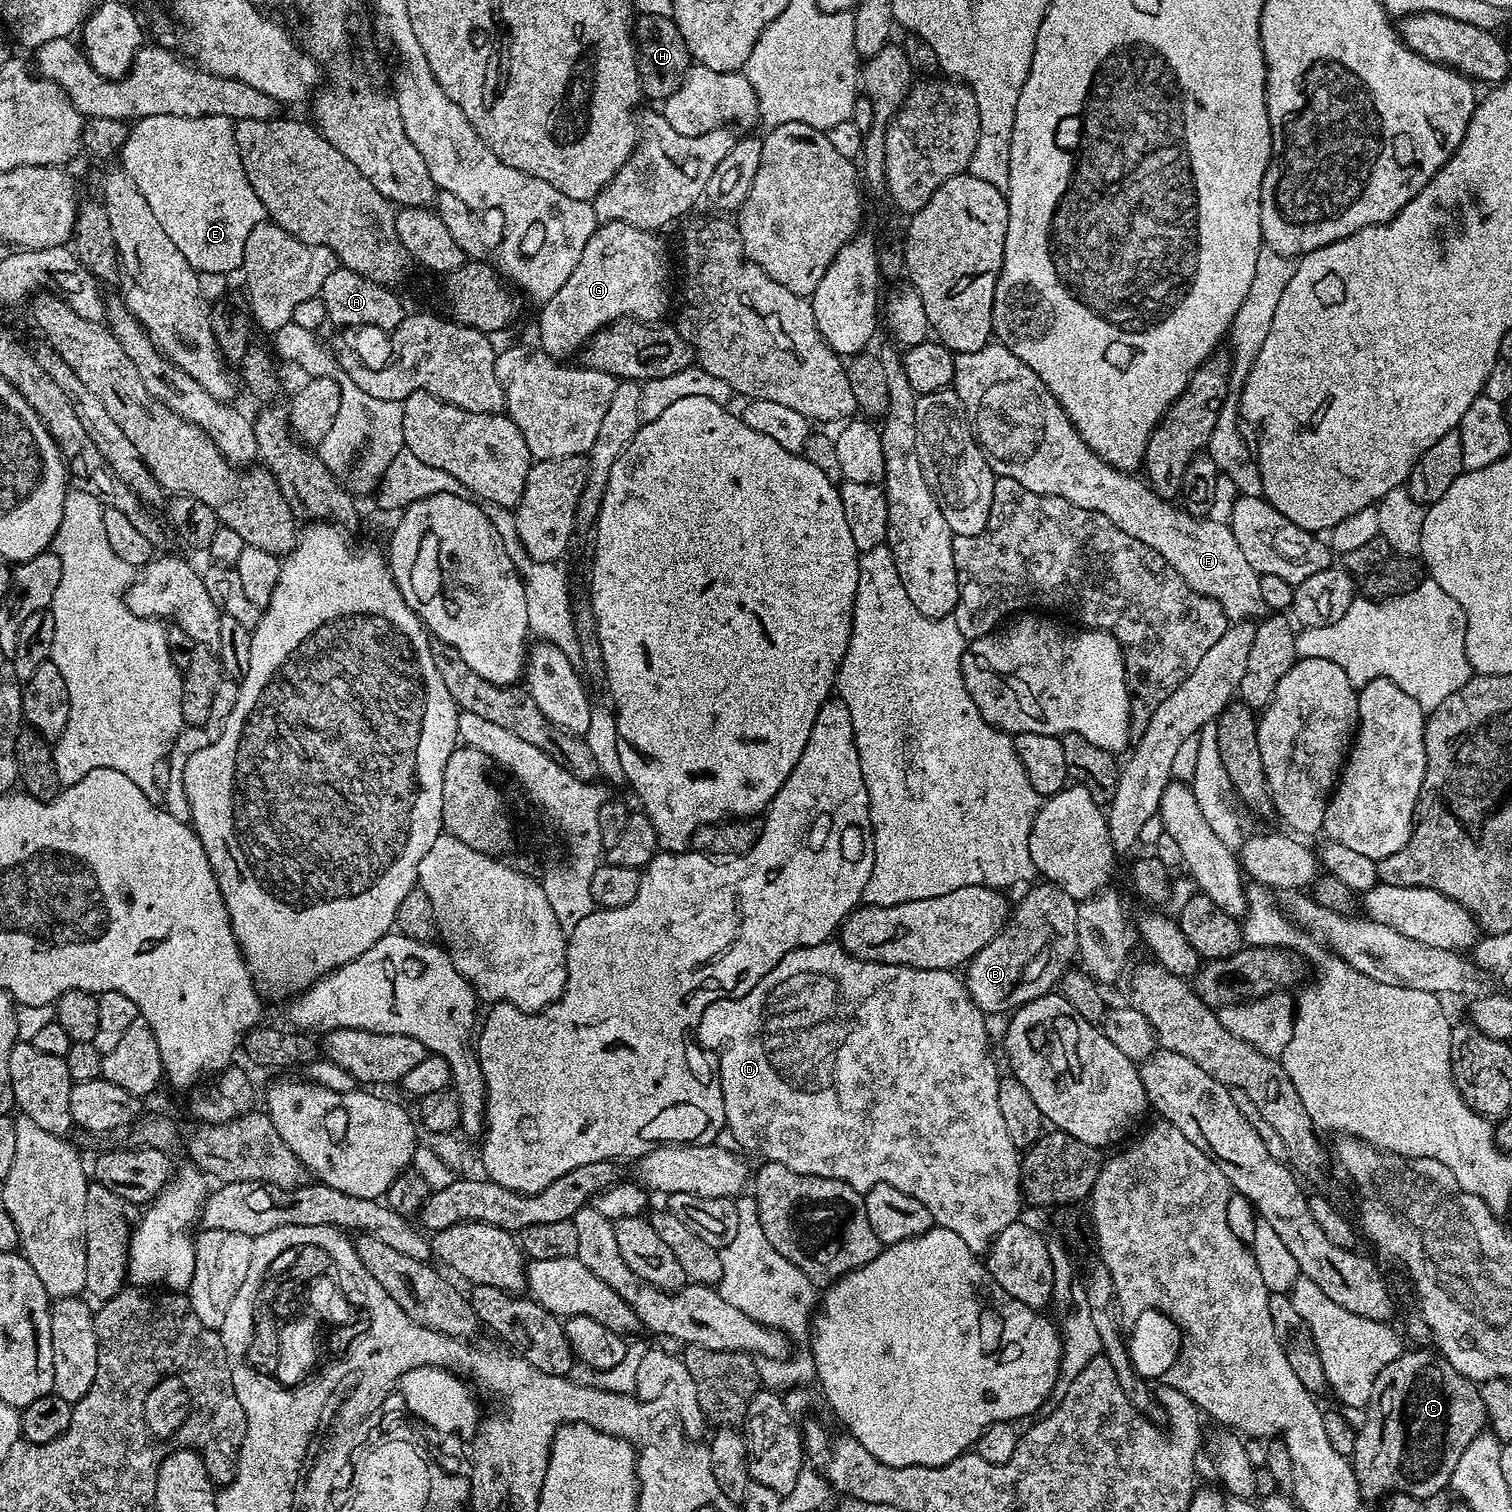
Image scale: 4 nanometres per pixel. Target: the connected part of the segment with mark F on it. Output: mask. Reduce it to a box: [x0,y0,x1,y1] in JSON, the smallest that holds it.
[951,342,1269,621]

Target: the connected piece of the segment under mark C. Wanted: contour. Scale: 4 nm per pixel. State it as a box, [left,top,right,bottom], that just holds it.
[1350,1351,1488,1502]

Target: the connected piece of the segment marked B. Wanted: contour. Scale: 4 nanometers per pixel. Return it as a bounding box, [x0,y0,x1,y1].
[964,882,1078,1013]

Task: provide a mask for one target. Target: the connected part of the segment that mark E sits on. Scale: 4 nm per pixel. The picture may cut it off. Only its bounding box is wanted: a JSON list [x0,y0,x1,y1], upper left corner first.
[118,114,266,273]

